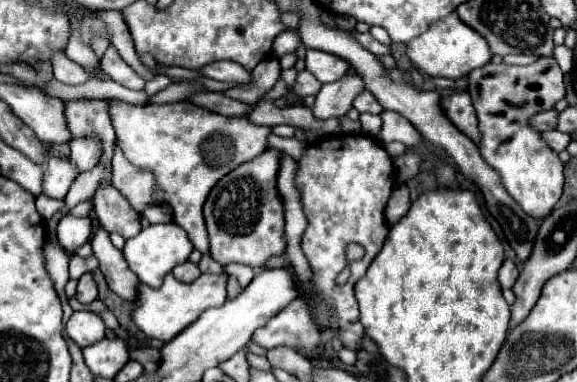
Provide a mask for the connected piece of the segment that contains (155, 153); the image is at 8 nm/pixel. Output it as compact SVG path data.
M108 100L108 114L124 156L138 168L154 170L158 196L174 210L174 222L190 234L194 248L206 254L210 242L202 218L206 196L222 176L266 150L270 128L256 126L246 116L224 118L192 102L134 106L124 100Z

